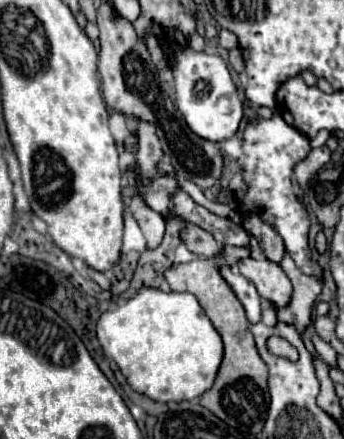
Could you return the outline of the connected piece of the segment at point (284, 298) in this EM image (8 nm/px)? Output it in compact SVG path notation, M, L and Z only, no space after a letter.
M248 257L238 261L238 269L274 307L286 307L290 303L292 283L288 283L288 277L278 263L268 263L268 259L256 261Z

